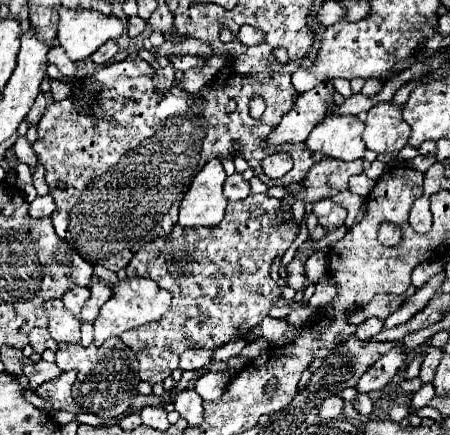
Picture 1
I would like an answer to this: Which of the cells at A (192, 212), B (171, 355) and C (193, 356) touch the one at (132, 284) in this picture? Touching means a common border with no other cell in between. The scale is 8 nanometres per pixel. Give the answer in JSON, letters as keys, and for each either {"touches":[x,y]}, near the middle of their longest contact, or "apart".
{"A":"apart","B":{"touches":[160,287]},"C":"apart"}

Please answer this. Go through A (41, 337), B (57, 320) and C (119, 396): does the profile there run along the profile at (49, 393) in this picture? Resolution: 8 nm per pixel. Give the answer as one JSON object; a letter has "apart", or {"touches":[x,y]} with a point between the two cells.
{"A":"apart","B":"apart","C":{"touches":[72,386]}}

